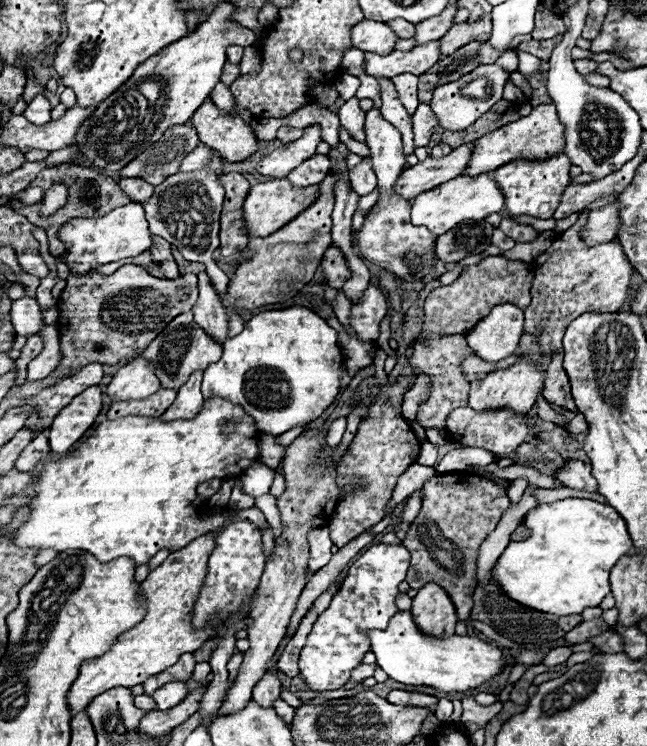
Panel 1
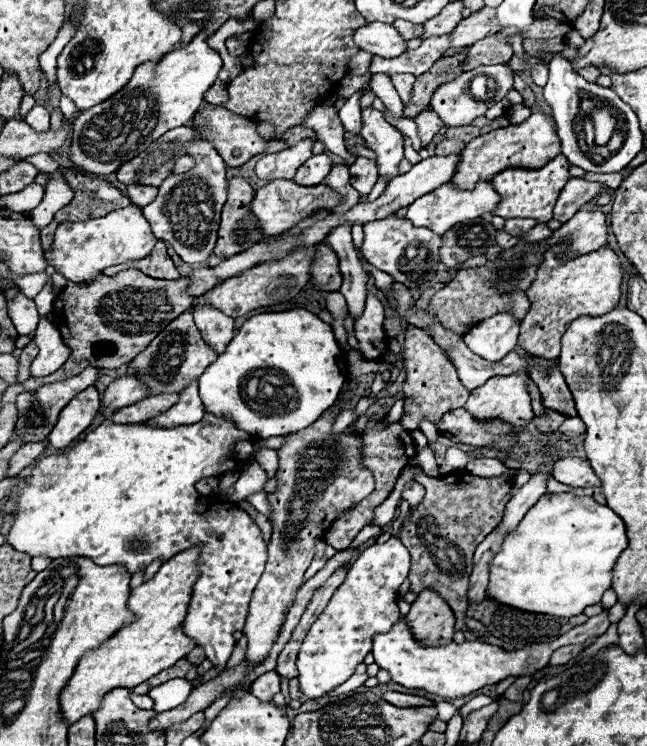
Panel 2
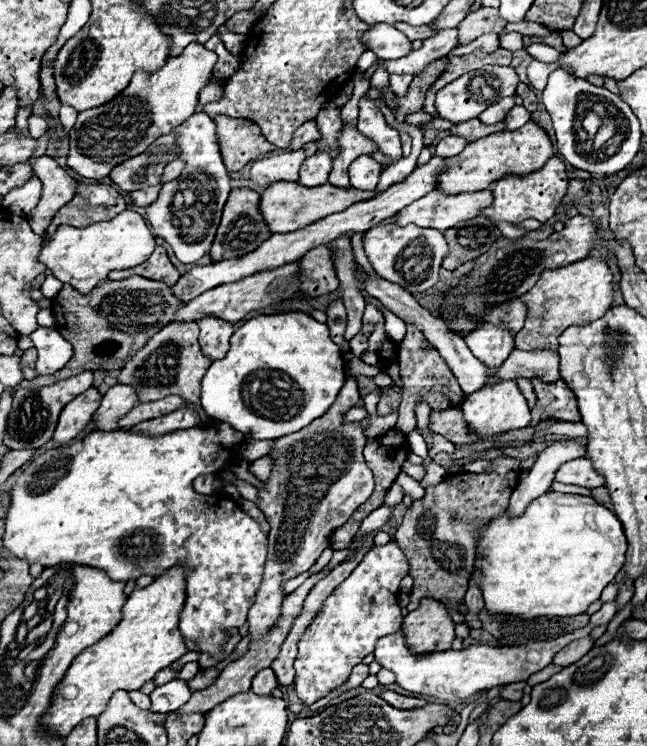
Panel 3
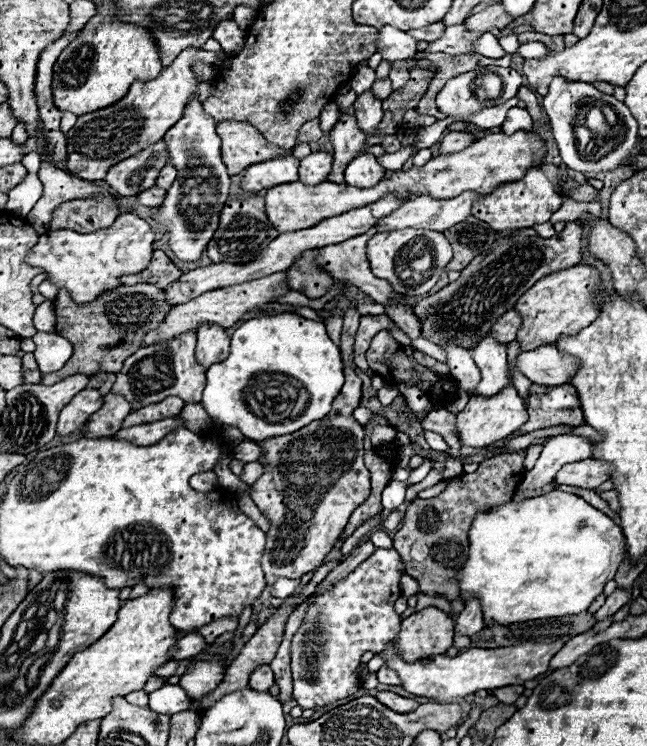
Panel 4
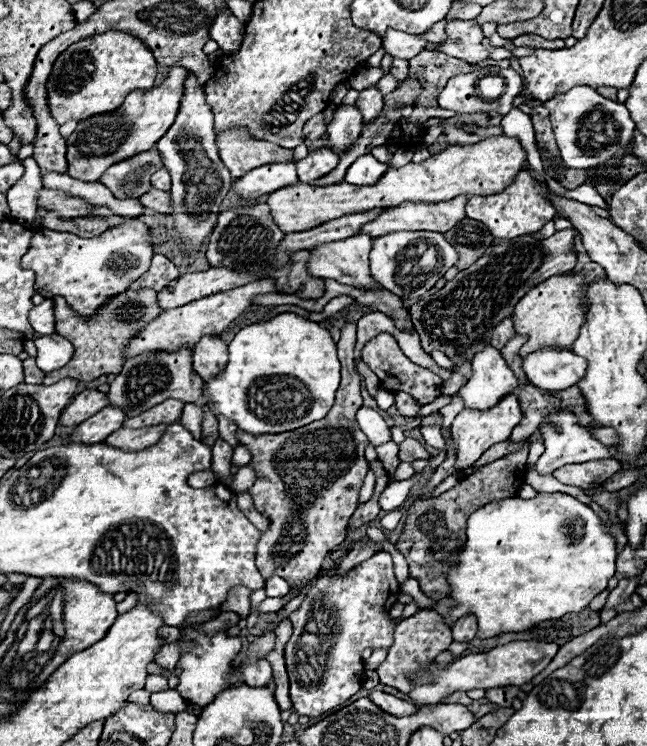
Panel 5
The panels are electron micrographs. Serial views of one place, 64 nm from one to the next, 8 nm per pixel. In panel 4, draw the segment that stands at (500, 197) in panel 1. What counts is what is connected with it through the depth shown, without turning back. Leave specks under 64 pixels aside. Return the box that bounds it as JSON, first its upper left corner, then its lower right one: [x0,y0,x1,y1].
[374,192,480,232]

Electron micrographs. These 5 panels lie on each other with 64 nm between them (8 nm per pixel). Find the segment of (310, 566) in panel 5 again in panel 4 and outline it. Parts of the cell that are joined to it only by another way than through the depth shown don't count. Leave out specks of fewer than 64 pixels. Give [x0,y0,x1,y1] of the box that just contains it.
[250,302,370,602]

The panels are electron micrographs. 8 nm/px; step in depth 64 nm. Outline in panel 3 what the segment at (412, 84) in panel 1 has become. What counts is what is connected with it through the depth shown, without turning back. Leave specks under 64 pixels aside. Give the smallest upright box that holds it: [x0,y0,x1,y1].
[390,74,412,94]

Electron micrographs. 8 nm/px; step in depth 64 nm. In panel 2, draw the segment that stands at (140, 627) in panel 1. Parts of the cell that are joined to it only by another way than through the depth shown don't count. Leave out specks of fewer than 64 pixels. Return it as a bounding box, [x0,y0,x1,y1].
[60,548,198,726]

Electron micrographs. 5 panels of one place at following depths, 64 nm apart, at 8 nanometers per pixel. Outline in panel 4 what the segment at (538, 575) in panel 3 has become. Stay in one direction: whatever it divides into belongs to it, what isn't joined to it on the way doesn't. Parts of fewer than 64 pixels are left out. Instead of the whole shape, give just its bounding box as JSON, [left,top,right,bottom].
[456,490,624,628]

